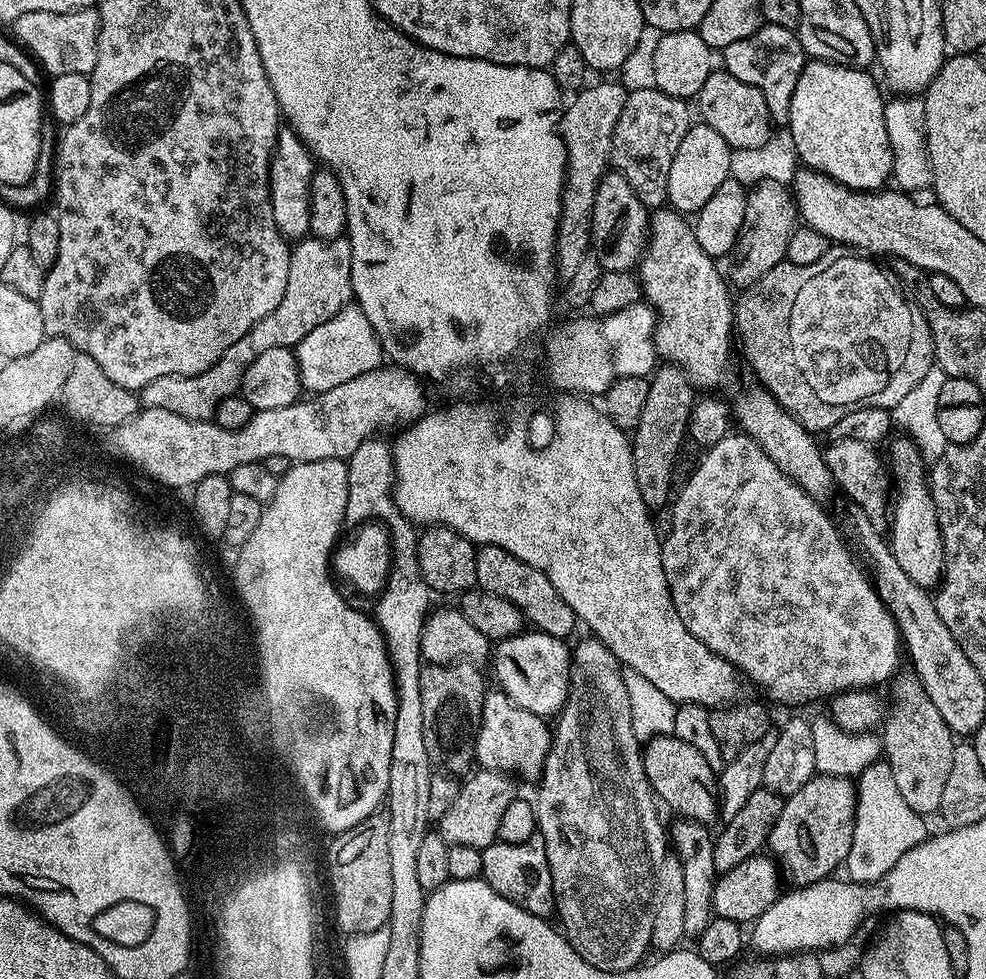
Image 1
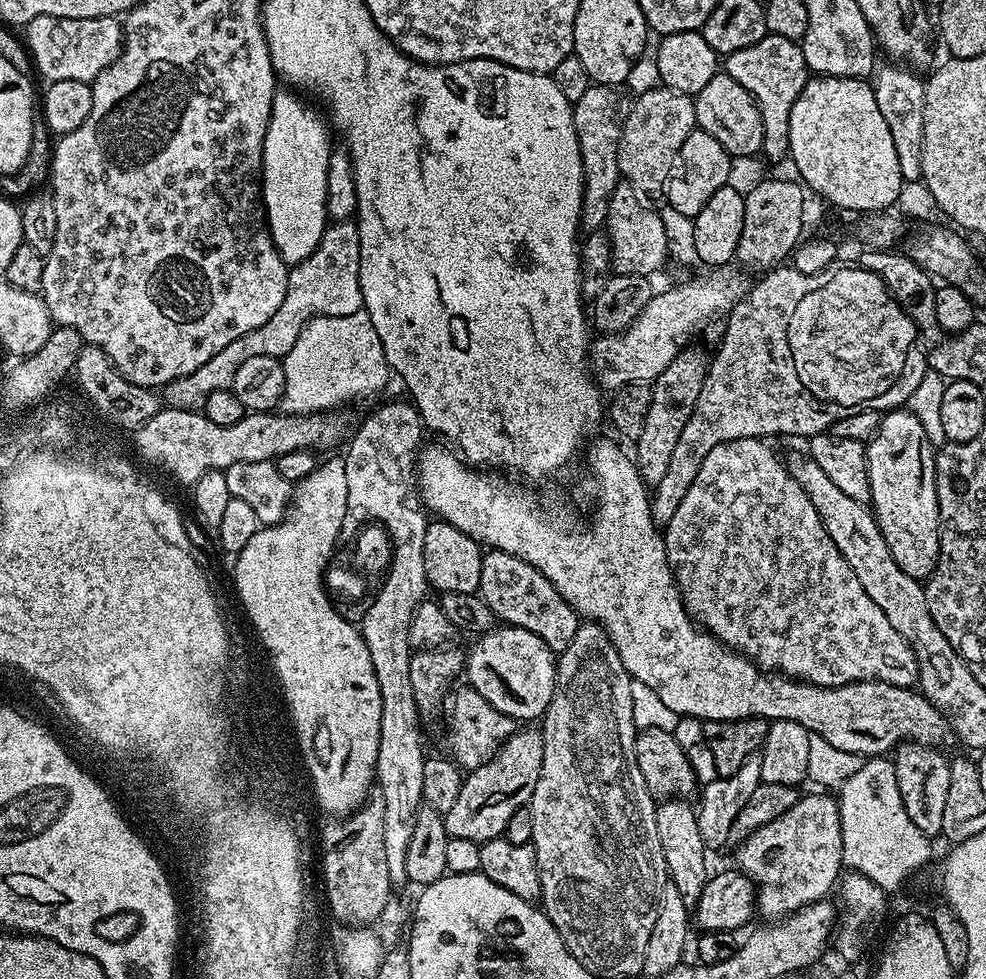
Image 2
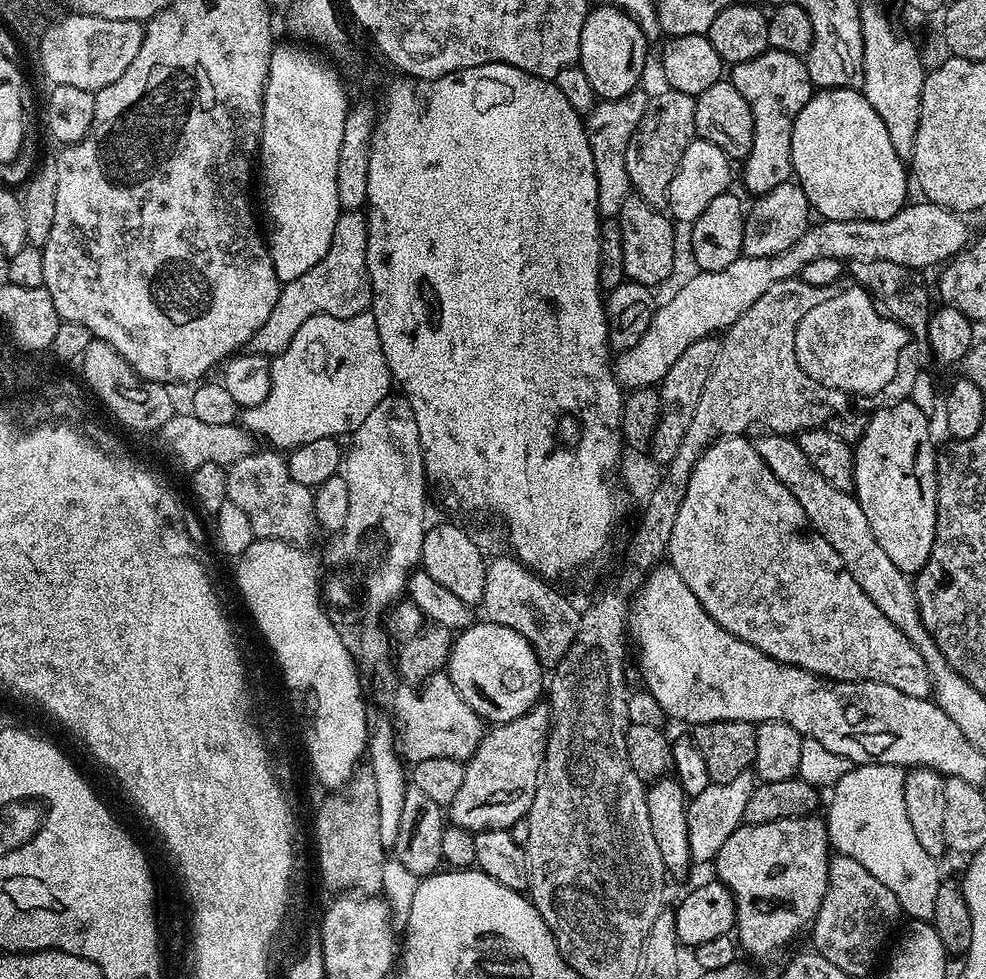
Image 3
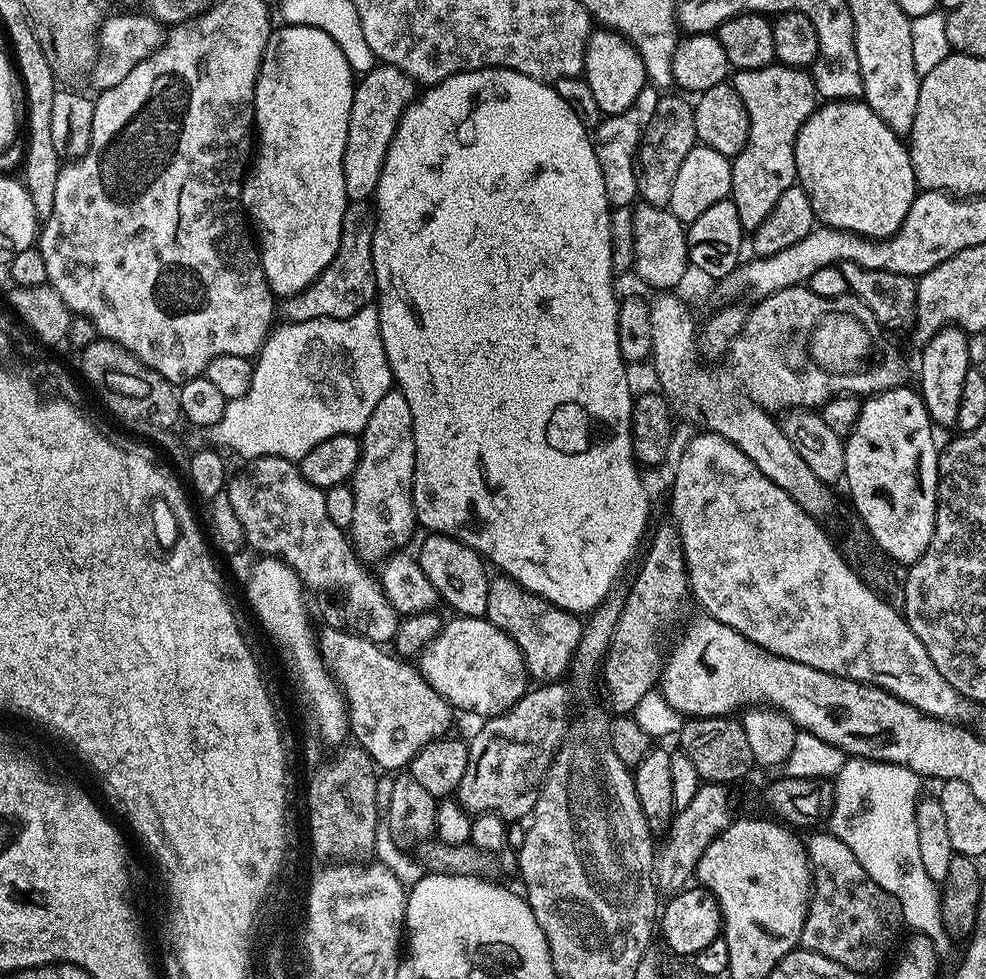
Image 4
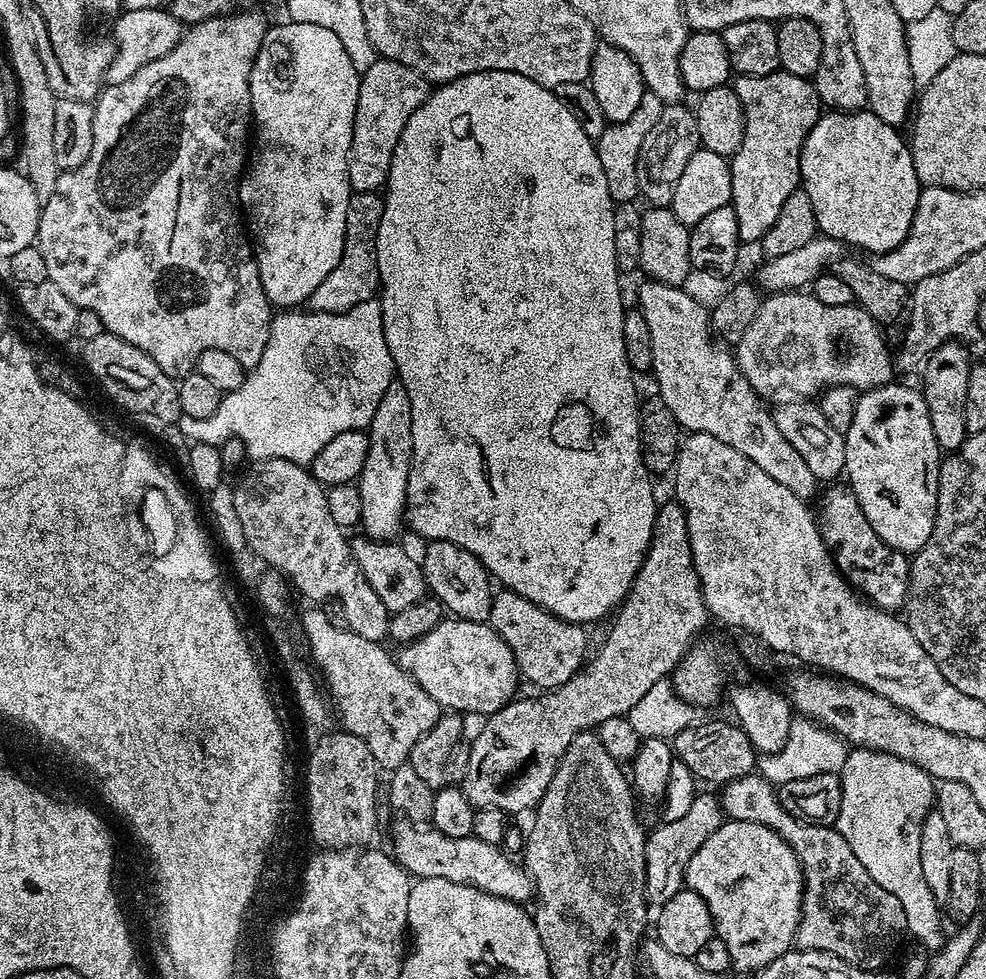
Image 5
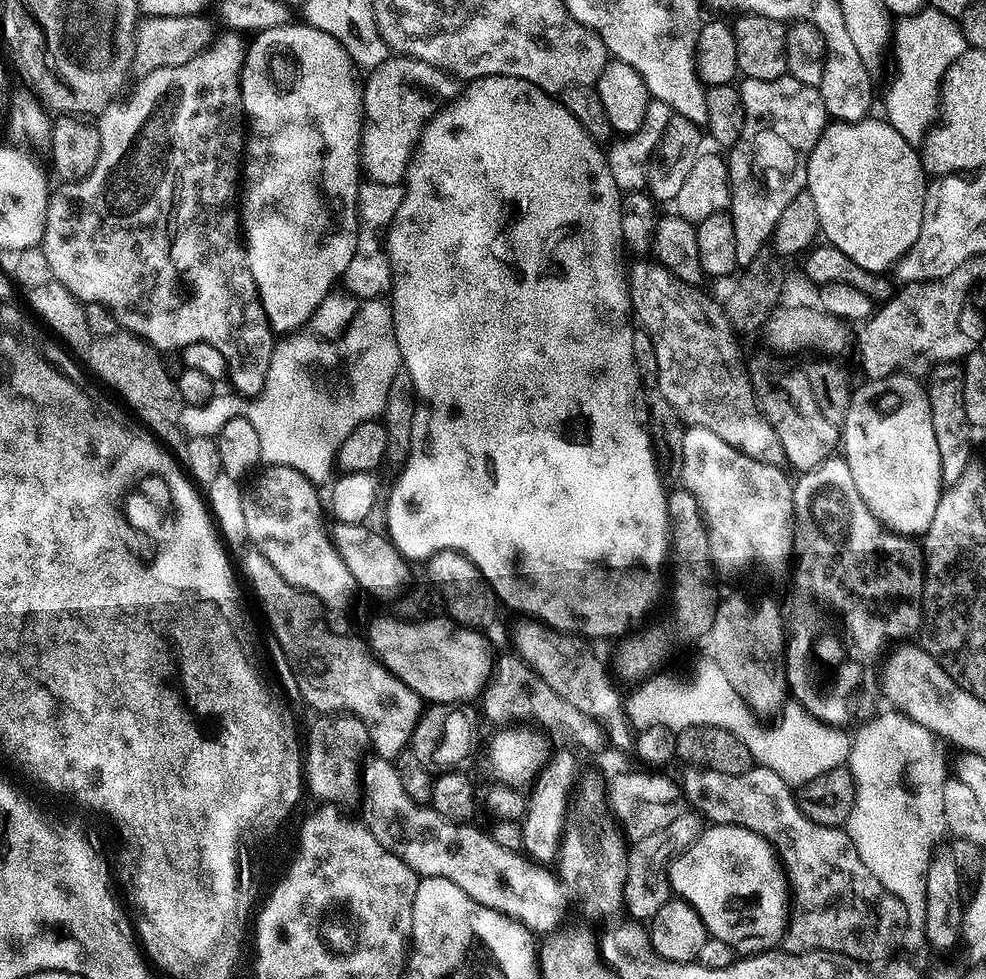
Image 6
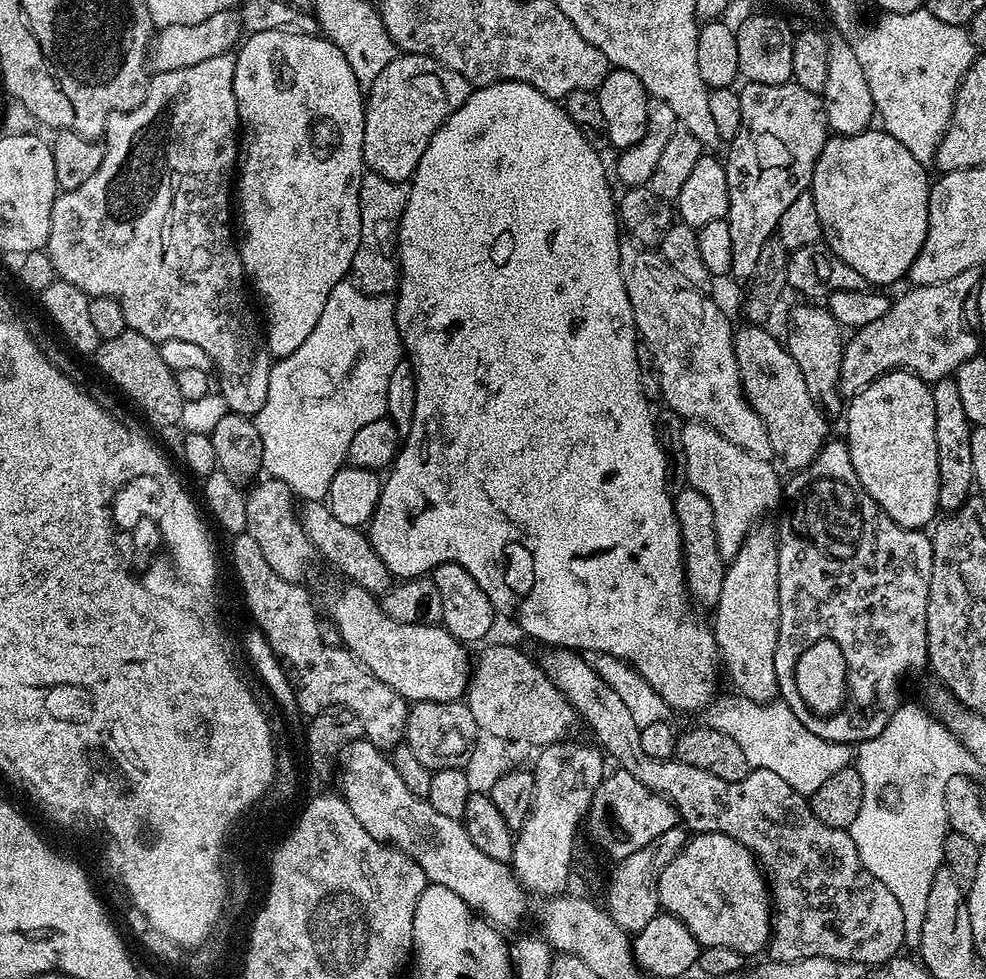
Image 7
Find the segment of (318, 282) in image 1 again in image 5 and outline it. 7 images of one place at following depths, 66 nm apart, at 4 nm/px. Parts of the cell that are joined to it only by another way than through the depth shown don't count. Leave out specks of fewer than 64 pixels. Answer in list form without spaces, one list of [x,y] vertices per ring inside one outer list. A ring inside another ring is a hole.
[[[379,191],[353,192],[350,206],[346,206],[346,238],[342,258],[330,274],[326,274],[322,286],[310,294],[306,302],[313,312],[345,312],[362,302],[373,299],[380,287],[378,262],[376,261],[376,235],[382,218],[384,201]]]

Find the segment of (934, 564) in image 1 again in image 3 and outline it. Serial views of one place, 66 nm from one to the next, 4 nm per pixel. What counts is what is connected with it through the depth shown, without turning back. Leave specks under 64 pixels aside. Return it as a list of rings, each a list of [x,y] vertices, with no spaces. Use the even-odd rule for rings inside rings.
[[[911,398],[885,403],[885,408],[880,408],[876,413],[868,416],[868,425],[862,434],[862,438],[854,445],[854,455],[852,458],[852,487],[856,501],[862,506],[862,514],[866,514],[866,522],[870,522],[870,530],[874,530],[874,538],[878,538],[878,546],[886,550],[886,555],[890,557],[890,562],[898,566],[898,570],[915,574],[926,566],[926,562],[932,553],[934,546],[934,534],[936,533],[936,458],[938,455],[937,445],[932,445],[932,432],[928,429],[929,413],[917,406]]]

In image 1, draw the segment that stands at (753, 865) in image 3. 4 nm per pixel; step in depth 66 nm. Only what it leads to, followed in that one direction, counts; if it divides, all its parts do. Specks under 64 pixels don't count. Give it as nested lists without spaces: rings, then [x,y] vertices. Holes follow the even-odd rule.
[[[813,776],[802,790],[785,799],[782,806],[782,814],[774,822],[774,826],[768,834],[766,841],[770,849],[770,855],[778,865],[783,879],[789,880],[789,885],[804,888],[807,884],[813,884],[819,880],[827,880],[833,875],[835,868],[839,869],[848,857],[850,842],[854,832],[854,818],[856,817],[856,786],[846,776]]]

